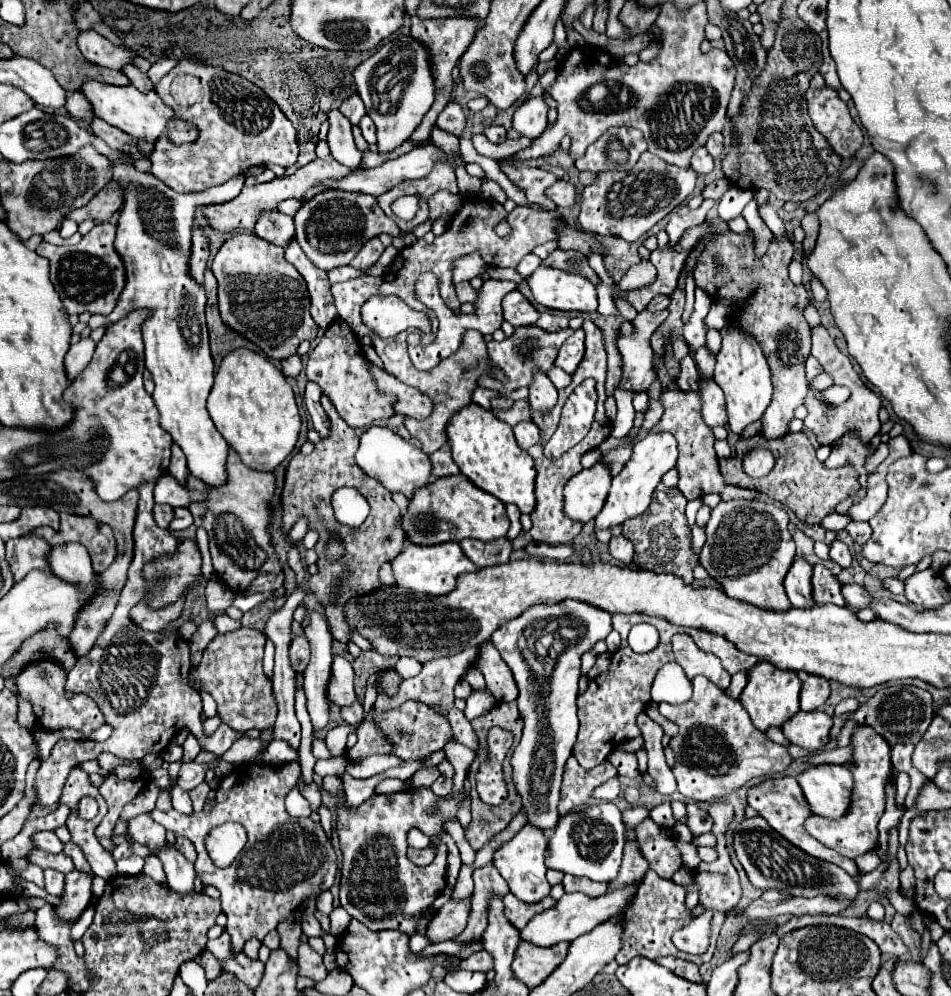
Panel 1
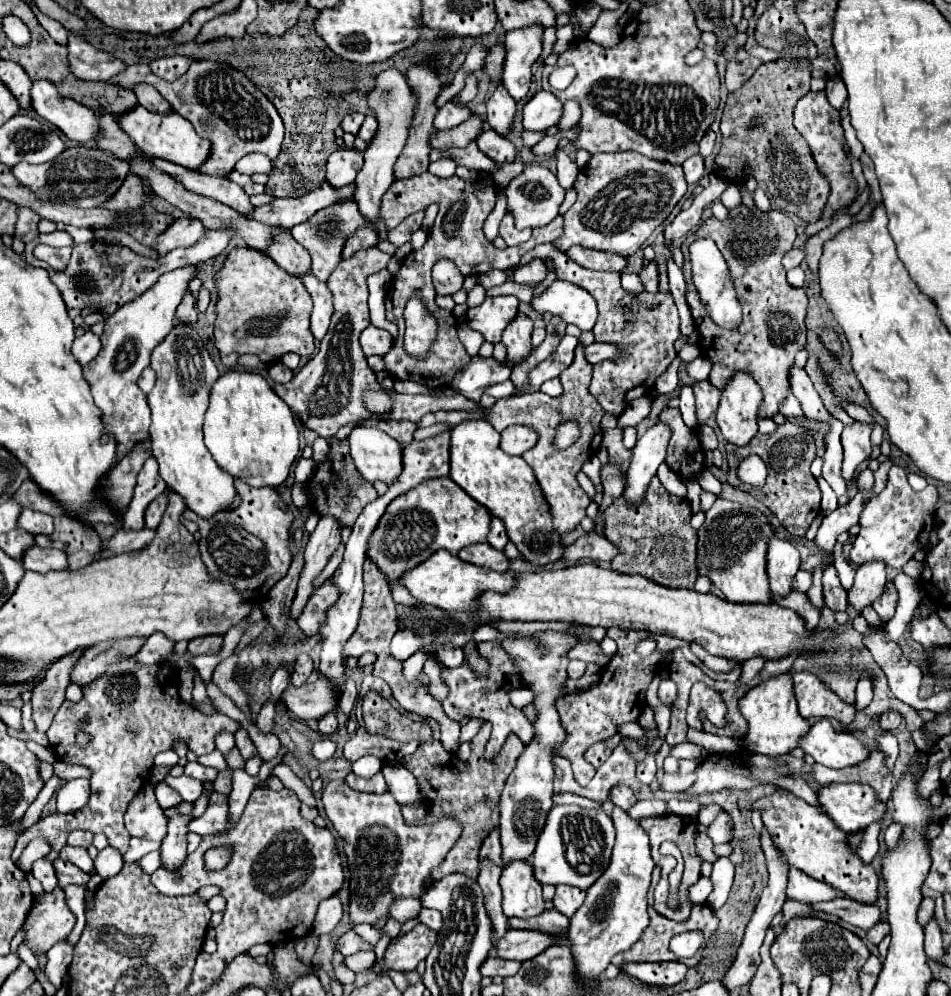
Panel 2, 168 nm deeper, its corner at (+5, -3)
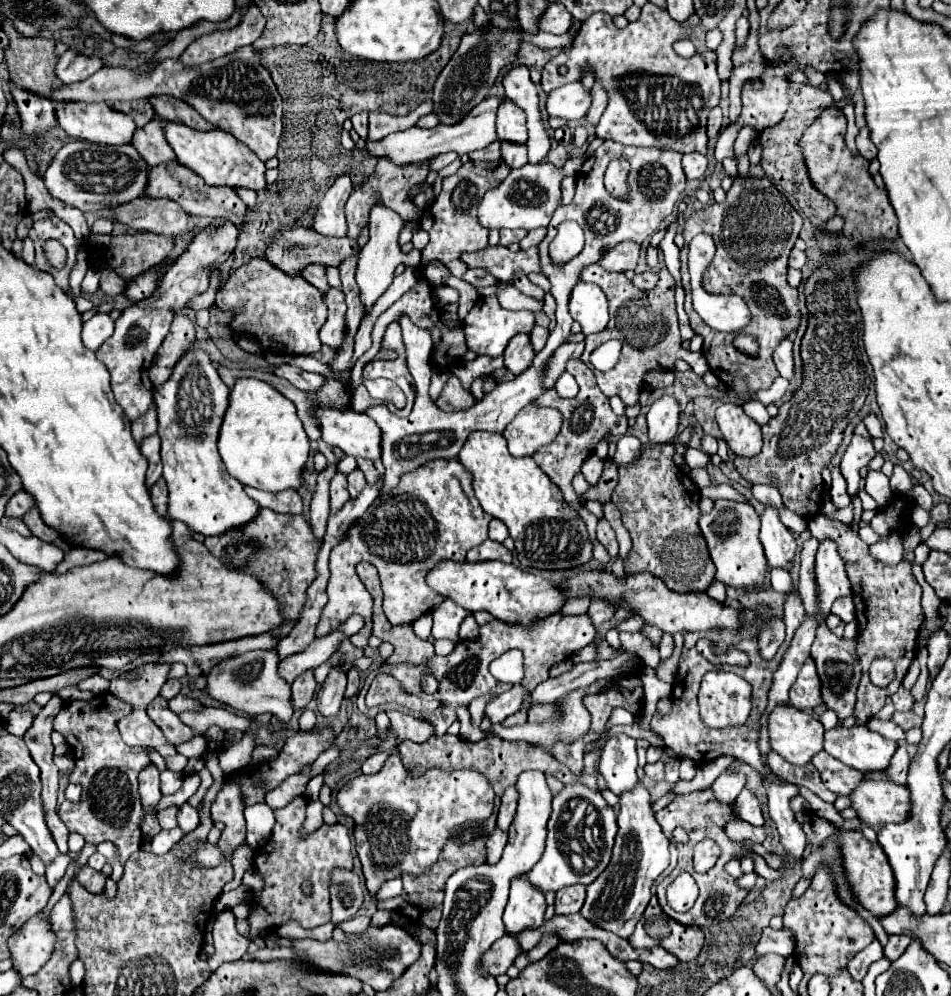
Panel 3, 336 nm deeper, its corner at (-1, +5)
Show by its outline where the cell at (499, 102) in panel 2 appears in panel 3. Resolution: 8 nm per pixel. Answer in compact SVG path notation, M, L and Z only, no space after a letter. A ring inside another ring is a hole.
M502 99L498 107L498 119L496 119L498 139L510 141L510 143L526 143L528 129L526 129L526 113L512 103L510 99Z

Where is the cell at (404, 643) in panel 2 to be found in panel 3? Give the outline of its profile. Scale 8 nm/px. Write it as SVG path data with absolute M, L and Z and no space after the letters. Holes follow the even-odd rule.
M426 613L422 617L418 617L414 623L412 623L412 629L418 637L422 639L430 639L430 633L432 633L432 613Z

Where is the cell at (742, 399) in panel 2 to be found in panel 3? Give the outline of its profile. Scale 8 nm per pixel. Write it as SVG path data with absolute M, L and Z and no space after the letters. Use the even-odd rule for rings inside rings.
M722 403L716 409L716 421L724 441L736 455L754 457L760 453L762 449L760 425L744 413L742 405Z

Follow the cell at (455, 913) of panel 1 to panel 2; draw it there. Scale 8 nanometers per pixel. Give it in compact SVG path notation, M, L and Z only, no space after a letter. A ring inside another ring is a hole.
M416 925L412 931L404 933L396 943L390 943L384 959L374 963L376 973L384 971L414 971L416 965L428 957L432 945L436 941L436 933L426 925Z

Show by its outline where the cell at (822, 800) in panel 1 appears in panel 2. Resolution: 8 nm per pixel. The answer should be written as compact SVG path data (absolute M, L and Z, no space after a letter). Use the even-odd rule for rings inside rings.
M836 783L826 785L818 799L828 817L846 833L864 831L868 825L880 821L888 809L876 797L876 791L864 783Z

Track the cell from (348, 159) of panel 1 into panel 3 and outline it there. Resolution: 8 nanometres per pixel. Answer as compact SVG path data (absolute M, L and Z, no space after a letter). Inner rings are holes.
M342 173L336 177L330 191L324 195L324 199L318 205L318 213L310 227L314 231L332 235L332 237L344 237L346 235L345 204L352 192L352 181L348 173Z

